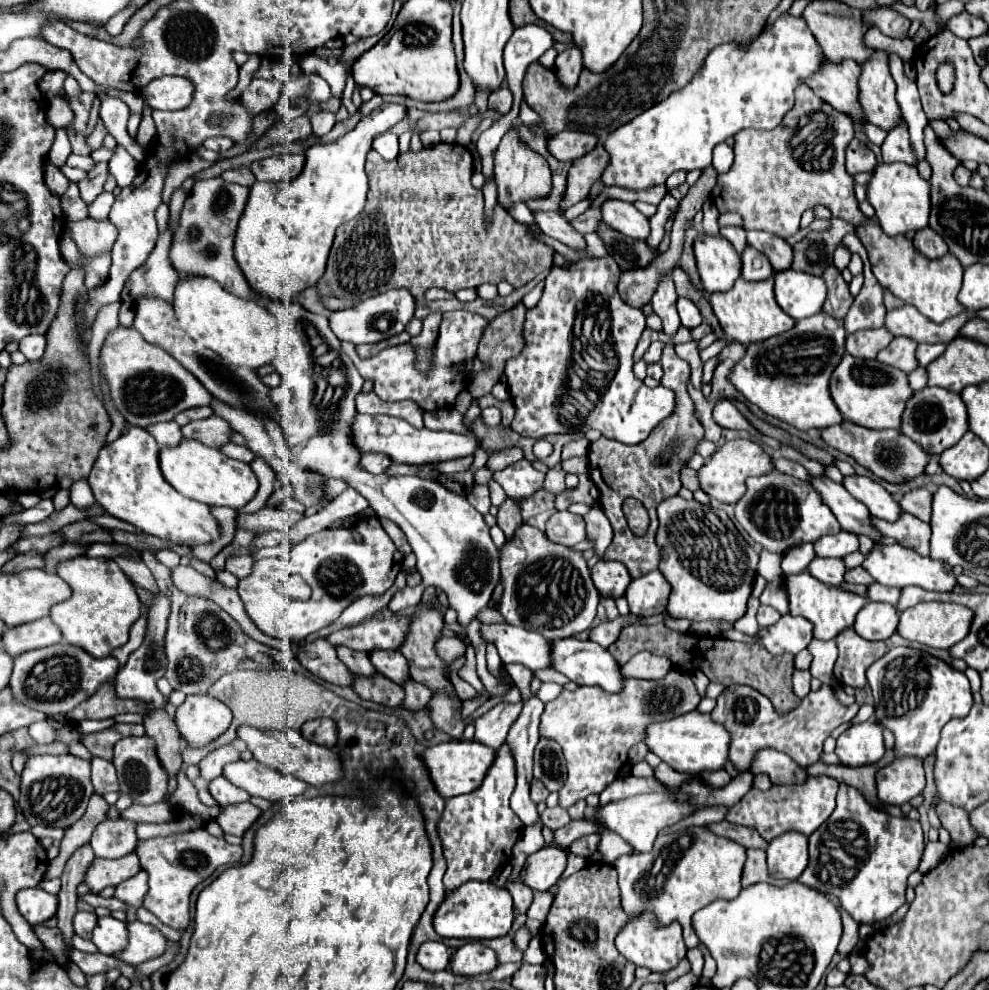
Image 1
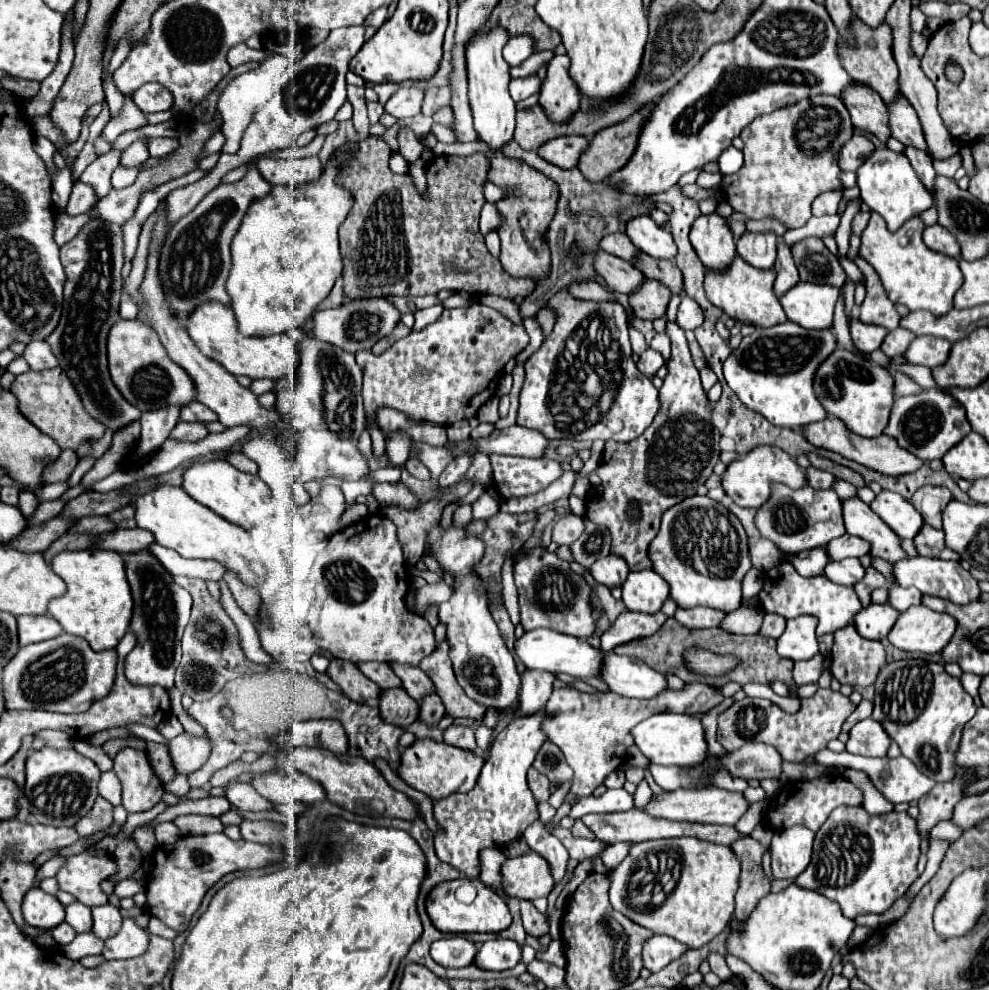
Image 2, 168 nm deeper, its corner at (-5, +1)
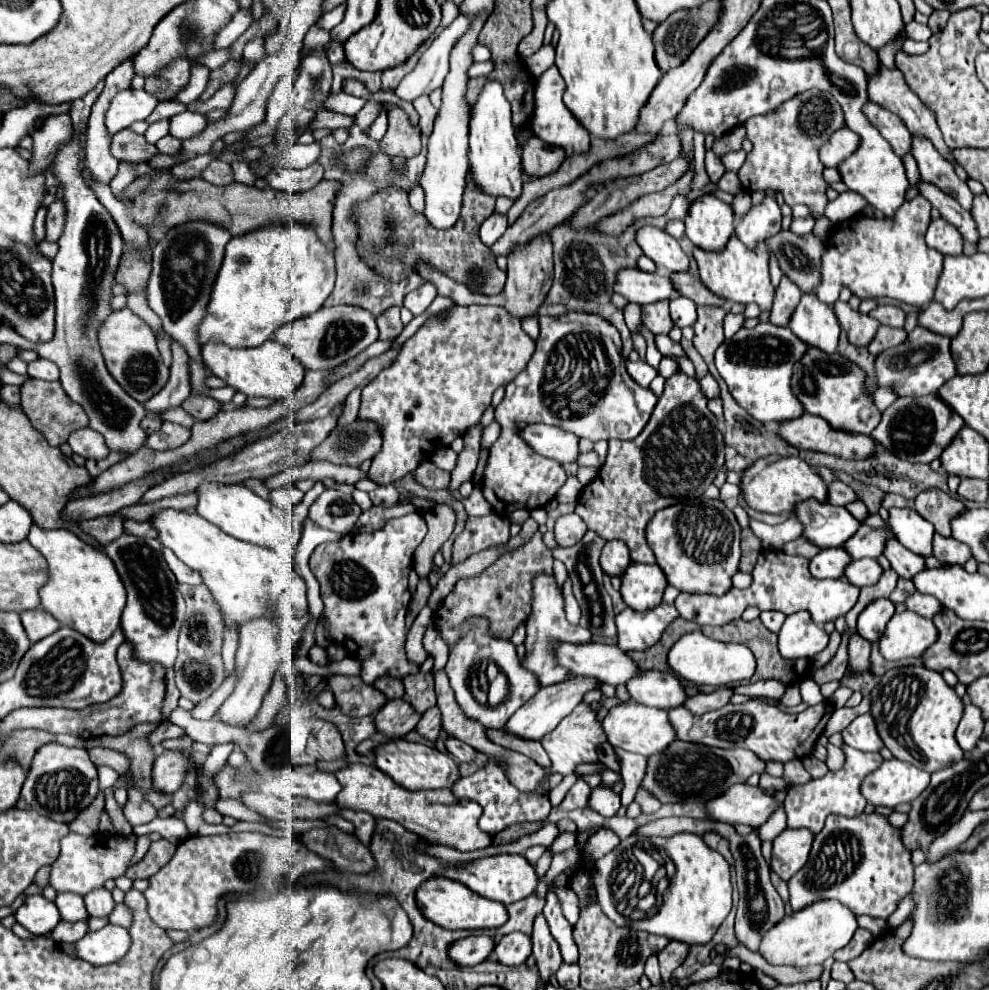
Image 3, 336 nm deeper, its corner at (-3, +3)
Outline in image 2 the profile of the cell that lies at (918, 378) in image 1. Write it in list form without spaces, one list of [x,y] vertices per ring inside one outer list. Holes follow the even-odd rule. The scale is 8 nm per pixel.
[[[897,372],[893,378],[895,378],[895,386],[893,386],[893,396],[895,398],[899,398],[899,396],[911,396],[911,394],[921,392],[921,386],[915,380],[911,380],[907,374]]]

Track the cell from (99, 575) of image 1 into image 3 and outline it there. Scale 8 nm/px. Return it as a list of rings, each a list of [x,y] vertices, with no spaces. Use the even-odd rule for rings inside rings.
[[[35,524],[31,526],[27,540],[45,556],[51,572],[49,582],[39,590],[41,606],[63,626],[81,632],[93,642],[111,638],[111,634],[119,628],[119,618],[125,606],[125,590],[115,564],[107,558],[105,550],[83,542],[65,528],[43,530]]]

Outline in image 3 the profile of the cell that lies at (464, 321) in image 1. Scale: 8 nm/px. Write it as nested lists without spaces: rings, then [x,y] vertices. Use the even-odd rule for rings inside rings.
[[[453,306],[443,314],[443,318],[437,318],[437,314],[429,316],[427,322],[403,344],[397,358],[363,388],[357,420],[375,422],[375,426],[379,426],[379,436],[383,438],[383,446],[373,458],[371,468],[363,472],[361,468],[333,468],[331,462],[307,462],[299,468],[289,468],[273,478],[267,478],[267,488],[273,490],[279,486],[289,486],[303,478],[333,478],[345,484],[355,484],[367,478],[377,484],[393,484],[419,466],[419,456],[423,452],[433,454],[437,448],[445,448],[457,436],[463,436],[469,426],[479,424],[485,408],[491,404],[493,392],[499,386],[509,384],[527,366],[533,352],[535,342],[523,332],[521,320],[513,318],[499,306]]]

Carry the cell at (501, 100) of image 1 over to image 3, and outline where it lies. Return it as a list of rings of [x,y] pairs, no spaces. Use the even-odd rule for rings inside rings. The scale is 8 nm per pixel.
[[[541,46],[539,52],[525,58],[525,66],[527,66],[527,72],[531,74],[531,78],[539,78],[553,64],[553,58],[555,58],[553,46]]]

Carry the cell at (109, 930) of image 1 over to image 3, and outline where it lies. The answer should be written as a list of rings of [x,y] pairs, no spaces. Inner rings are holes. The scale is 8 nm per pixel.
[[[97,888],[97,890],[93,890],[93,892],[89,892],[85,896],[85,908],[87,908],[89,916],[105,918],[105,916],[109,916],[113,912],[115,902],[113,902],[111,892],[107,892],[105,888]]]

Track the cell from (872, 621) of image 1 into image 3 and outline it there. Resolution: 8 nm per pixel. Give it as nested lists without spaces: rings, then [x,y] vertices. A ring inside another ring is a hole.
[[[891,600],[871,602],[857,618],[859,636],[863,636],[869,642],[877,642],[883,636],[883,630],[893,614],[895,614],[895,606]]]

